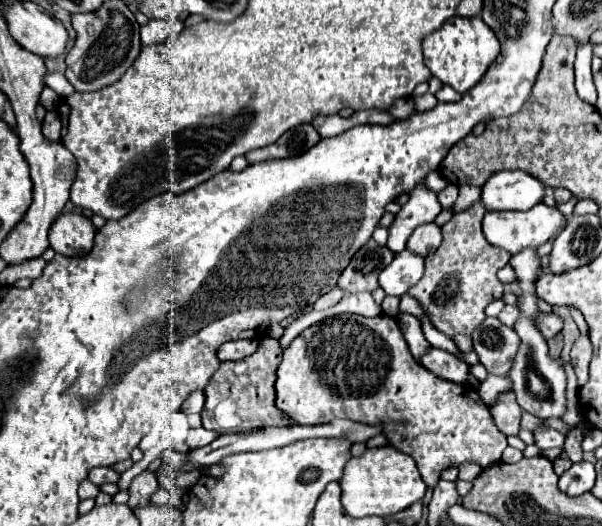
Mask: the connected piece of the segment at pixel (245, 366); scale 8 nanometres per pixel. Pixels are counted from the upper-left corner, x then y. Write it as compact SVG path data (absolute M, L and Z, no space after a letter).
M263 337L259 343L259 349L241 361L229 361L229 363L221 363L221 367L215 371L211 383L205 387L205 407L201 411L201 419L203 419L203 427L205 429L217 429L219 433L243 433L243 431L253 431L259 427L267 427L267 425L289 425L291 421L279 413L279 409L275 407L275 371L281 363L281 347L279 341L273 337Z

